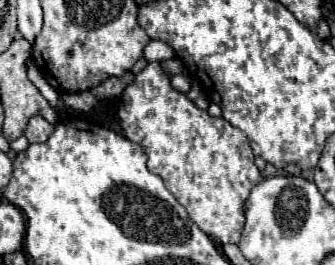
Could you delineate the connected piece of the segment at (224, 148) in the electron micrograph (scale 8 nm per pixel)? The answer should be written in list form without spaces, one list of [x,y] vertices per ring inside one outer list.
[[[147,63],[147,67],[139,75],[135,75],[135,81],[121,95],[117,117],[121,121],[123,135],[143,145],[149,157],[149,171],[157,173],[165,181],[167,189],[187,209],[189,217],[197,223],[197,227],[221,245],[237,243],[241,227],[245,223],[241,207],[249,197],[249,187],[263,179],[255,165],[255,155],[245,133],[235,129],[229,121],[221,117],[215,119],[207,111],[197,109],[185,93],[179,93],[169,85],[169,77],[161,71],[159,63]]]

